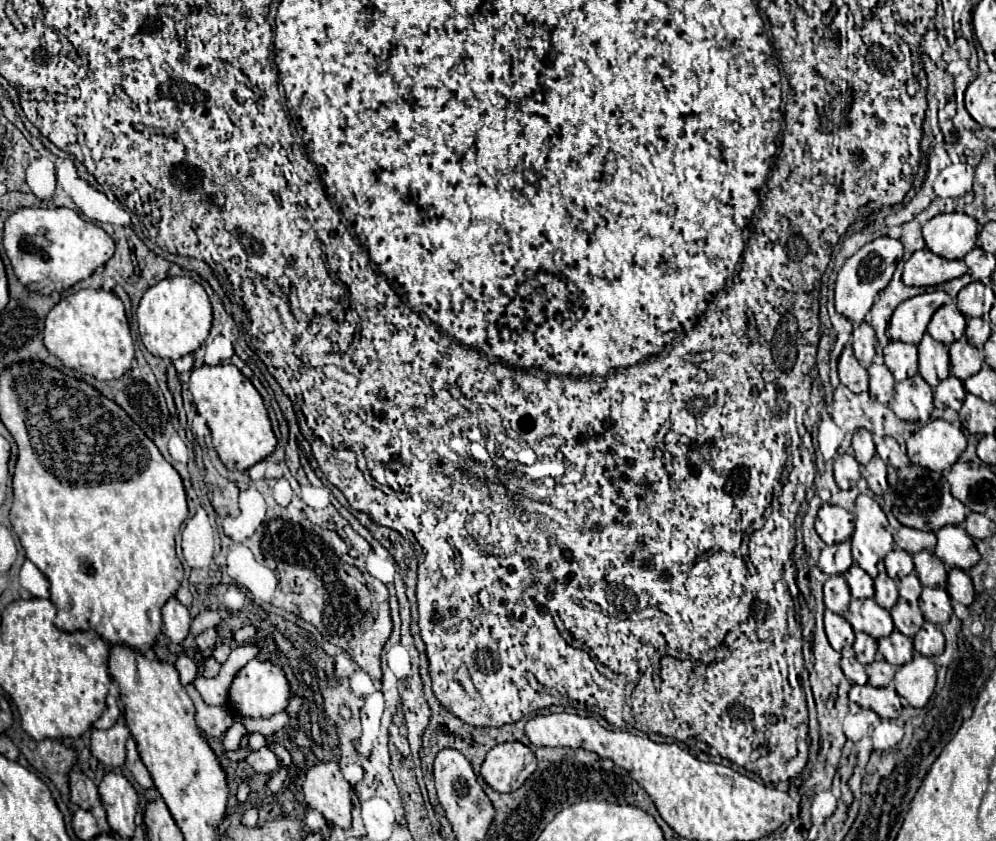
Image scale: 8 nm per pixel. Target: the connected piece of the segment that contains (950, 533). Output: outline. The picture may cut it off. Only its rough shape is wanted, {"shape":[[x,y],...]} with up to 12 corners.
{"shape":[[962,525],[936,531],[934,553],[946,565],[970,569],[980,559]]}

